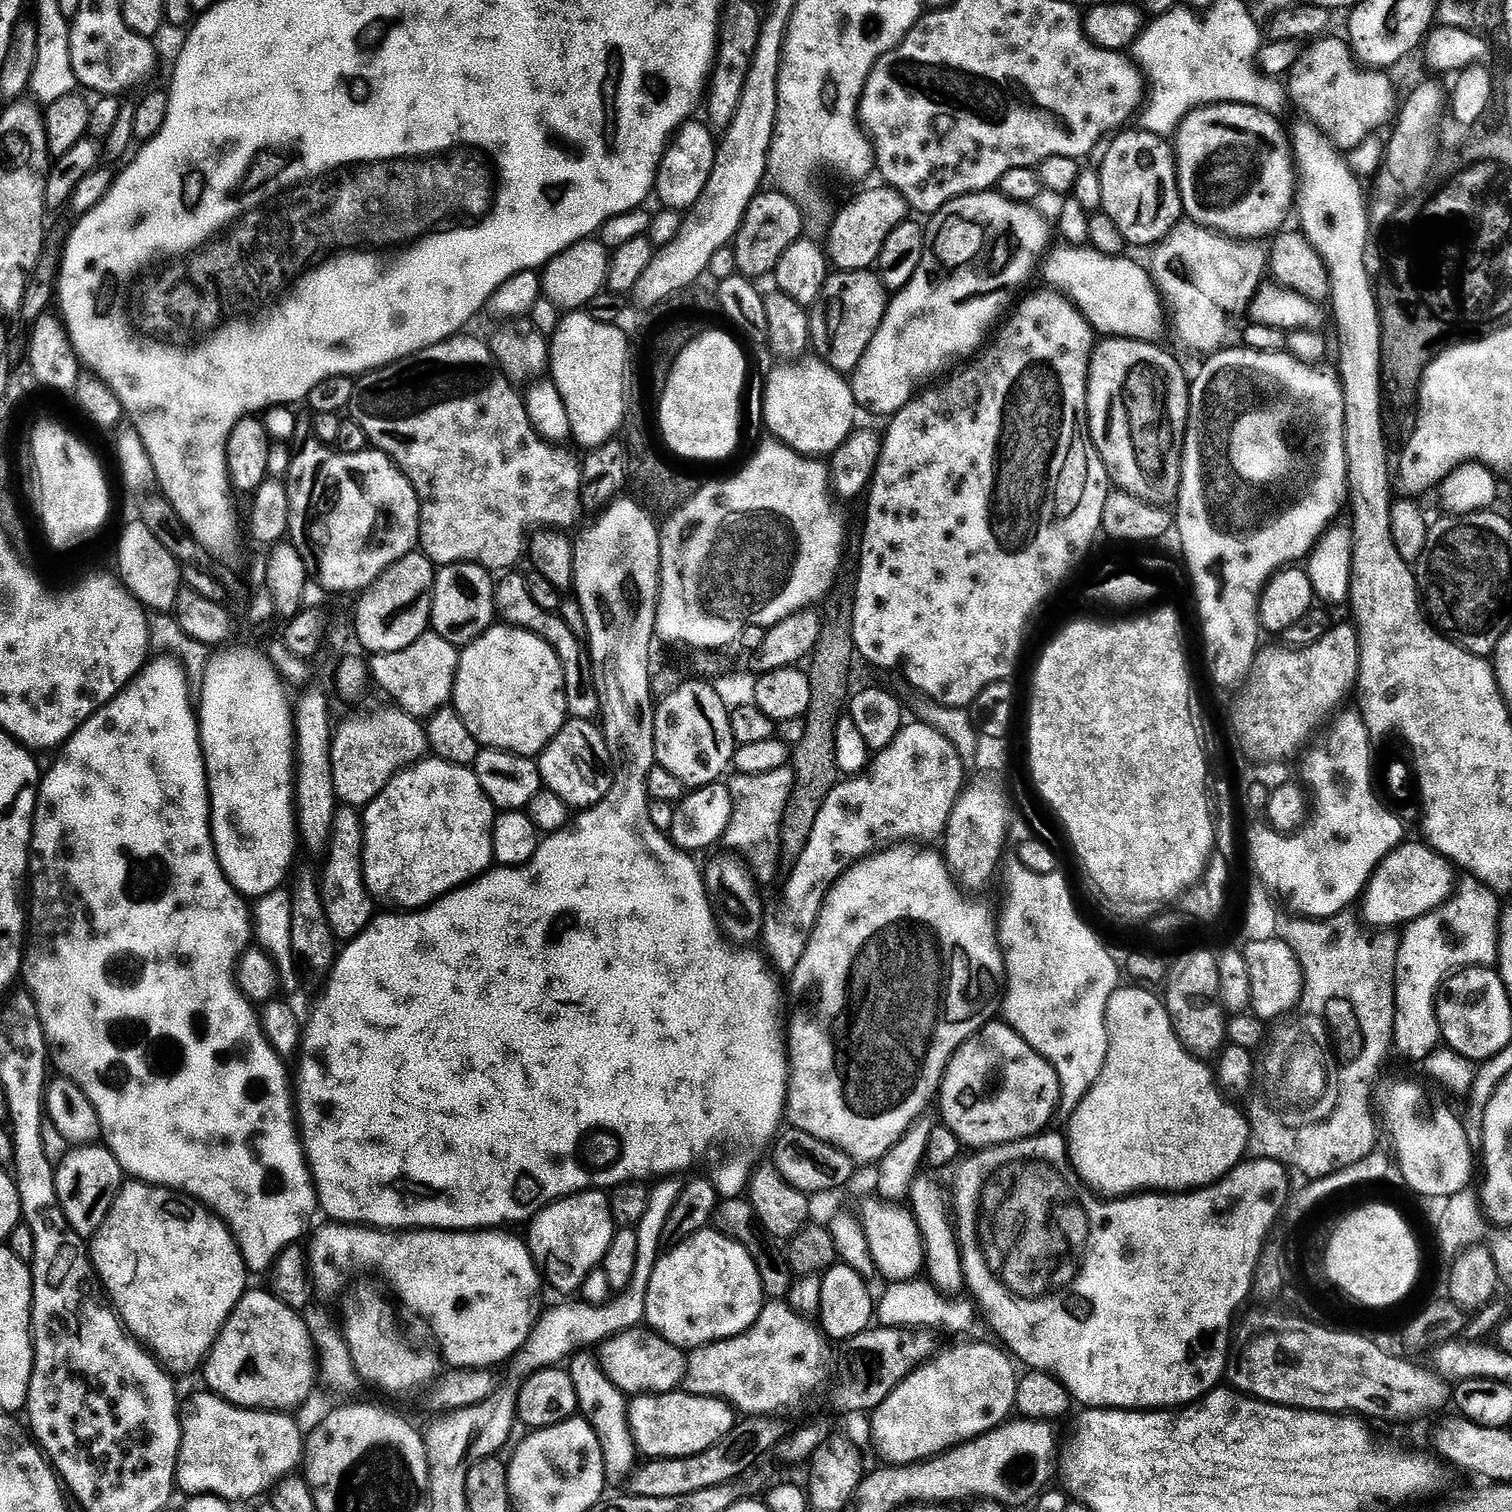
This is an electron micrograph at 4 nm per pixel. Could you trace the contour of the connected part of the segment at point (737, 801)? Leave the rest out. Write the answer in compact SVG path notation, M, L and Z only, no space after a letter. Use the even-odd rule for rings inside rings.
M785 766L757 776L736 774L733 777L733 780L727 781L732 791L732 813L730 826L726 826L722 841L723 847L741 852L758 871L768 872L777 867L780 859L780 824L795 785L795 774L791 767Z

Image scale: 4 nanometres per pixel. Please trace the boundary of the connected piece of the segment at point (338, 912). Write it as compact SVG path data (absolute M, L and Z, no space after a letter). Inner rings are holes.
M337 807L332 837L326 847L327 856L324 877L322 874L318 880L325 918L337 941L351 942L361 936L374 919L374 901L364 885L364 826L361 813L355 807Z

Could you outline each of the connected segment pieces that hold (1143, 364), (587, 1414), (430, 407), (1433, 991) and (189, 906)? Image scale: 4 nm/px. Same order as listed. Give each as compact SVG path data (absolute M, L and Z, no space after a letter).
M1118 336L1115 338L1104 338L1104 340L1095 345L1092 349L1091 359L1088 361L1088 435L1092 437L1092 444L1096 448L1096 453L1102 458L1102 462L1106 466L1111 483L1115 485L1117 489L1125 490L1127 492L1134 492L1138 496L1144 497L1146 500L1152 501L1154 504L1163 505L1165 502L1175 501L1179 490L1180 490L1180 461L1182 459L1182 453L1184 450L1184 432L1188 429L1188 393L1190 391L1190 380L1189 377L1184 377L1184 372L1180 369L1180 364L1167 352L1164 348L1159 348L1159 343L1149 342L1146 340L1130 340L1126 336Z
M588 1350L577 1351L566 1368L574 1382L576 1407L579 1415L588 1420L598 1434L604 1455L605 1473L612 1474L612 1471L627 1473L633 1467L632 1459L638 1456L638 1449L632 1438L632 1428L628 1425L629 1397L622 1390L618 1390L614 1382L610 1382L608 1375L600 1368L599 1359L593 1353L591 1356L584 1351Z
M418 352L410 356L410 366L402 366L402 358L392 364L398 368L394 376L374 382L364 388L356 388L364 392L364 396L353 396L347 411L356 420L367 436L367 443L375 451L388 455L400 473L414 486L420 499L420 543L425 556L437 566L446 564L480 564L493 573L500 574L505 570L512 570L520 559L525 559L526 549L530 544L531 530L568 530L568 527L579 518L582 513L582 489L584 487L584 469L581 457L567 452L564 446L553 446L549 441L541 439L534 430L524 405L523 395L518 391L517 385L509 380L507 374L498 365L495 366L462 366L462 362L442 362L442 360L418 360Z
M1465 875L1447 903L1409 921L1400 936L1393 972L1394 1040L1396 1050L1422 1062L1442 1040L1436 998L1452 972L1467 967L1491 967L1499 961L1499 895L1476 876Z
M156 658L145 667L144 671L112 701L97 710L96 715L90 717L76 731L68 743L63 745L60 757L52 764L52 769L43 773L38 795L36 797L36 816L32 819L32 851L30 853L30 884L32 880L32 908L30 904L30 923L27 925L26 955L22 961L22 981L23 987L32 998L36 1013L40 1016L40 1021L44 1027L44 1037L48 1039L49 1045L54 1049L54 1064L60 1067L59 1072L63 1077L75 1082L90 1098L94 1110L98 1110L100 1119L100 1130L103 1143L118 1158L122 1170L137 1181L145 1184L155 1184L157 1188L170 1188L177 1192L191 1196L193 1200L199 1200L205 1208L216 1213L221 1220L227 1224L235 1238L240 1252L244 1256L244 1262L248 1265L249 1273L256 1272L271 1273L276 1260L285 1252L290 1245L297 1243L301 1239L304 1227L308 1224L308 1215L312 1211L317 1211L318 1201L316 1189L312 1182L312 1173L308 1171L304 1146L301 1133L298 1131L298 1120L294 1115L294 1092L288 1089L290 1084L290 1072L284 1069L285 1061L276 1053L267 1038L264 1037L264 1030L260 1022L257 1009L251 1000L240 990L239 983L234 979L234 971L240 957L244 955L249 947L252 932L250 929L250 912L244 909L245 897L241 896L230 881L224 877L222 866L217 862L216 847L212 844L212 826L210 823L210 797L208 795L208 775L204 772L204 752L200 749L200 730L198 727L198 716L194 711L194 704L188 701L190 687L185 676L184 669L175 659Z

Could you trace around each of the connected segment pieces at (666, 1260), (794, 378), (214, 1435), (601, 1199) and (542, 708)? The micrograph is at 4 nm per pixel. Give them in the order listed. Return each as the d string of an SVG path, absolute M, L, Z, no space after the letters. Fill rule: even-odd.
M705 1230L694 1234L686 1242L669 1247L659 1257L650 1278L649 1293L646 1294L645 1321L647 1327L663 1340L691 1350L703 1348L705 1344L716 1344L719 1340L729 1340L748 1331L760 1317L765 1303L764 1287L754 1266L754 1258L750 1258L744 1247L728 1236L715 1230Z
M819 358L809 364L776 366L764 388L764 420L779 443L809 458L828 458L857 427L858 405L851 383Z
M203 1390L197 1396L192 1396L189 1400L185 1399L182 1404L180 1414L180 1453L176 1463L176 1486L182 1493L188 1492L189 1497L193 1496L216 1496L220 1500L237 1502L236 1500L252 1500L255 1496L271 1493L278 1484L285 1478L291 1477L296 1467L301 1467L302 1461L306 1456L306 1436L300 1433L300 1428L291 1420L291 1415L285 1414L280 1410L257 1410L255 1408L239 1408L236 1404L230 1404L222 1397L213 1394L211 1391Z
M604 1190L565 1196L543 1208L527 1225L526 1243L547 1287L549 1284L556 1292L579 1293L588 1275L603 1265L606 1250L610 1250L610 1242L618 1231L609 1197Z
M493 626L460 653L454 707L484 748L539 757L569 719L564 666L556 651L528 629Z

